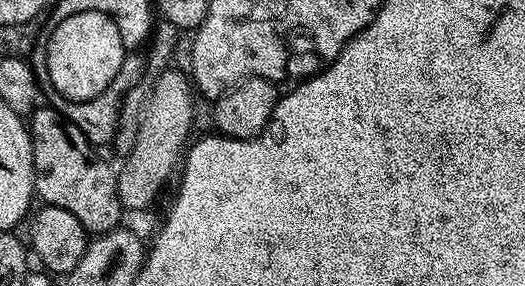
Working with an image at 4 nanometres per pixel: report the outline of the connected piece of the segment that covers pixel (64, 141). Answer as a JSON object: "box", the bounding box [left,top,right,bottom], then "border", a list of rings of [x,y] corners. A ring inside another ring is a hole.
{"box":[28,106,124,234],"border":[[[39,106],[28,117],[28,131],[32,158],[34,159],[34,190],[37,199],[42,204],[60,206],[60,210],[68,210],[68,214],[80,218],[87,233],[101,234],[110,232],[123,223],[124,209],[118,193],[118,177],[112,164],[108,161],[98,161],[93,154],[92,146],[84,138],[84,134],[70,120],[63,118],[57,107],[45,108]]]}

